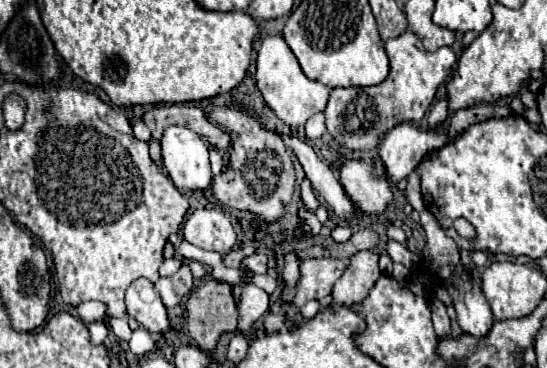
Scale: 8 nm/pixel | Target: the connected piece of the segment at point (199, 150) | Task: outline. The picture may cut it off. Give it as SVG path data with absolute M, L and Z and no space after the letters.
M172 125L162 133L162 161L178 189L206 189L212 181L208 147L188 127Z

